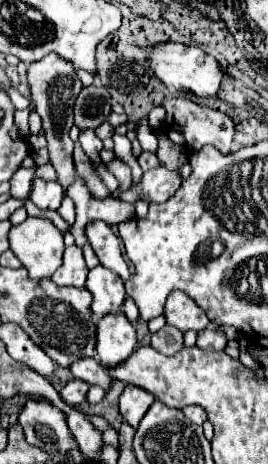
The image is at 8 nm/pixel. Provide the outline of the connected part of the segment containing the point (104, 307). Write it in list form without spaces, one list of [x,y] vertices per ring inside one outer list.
[[[97,265],[95,269],[89,271],[85,287],[93,293],[91,309],[97,319],[109,313],[121,313],[121,307],[127,299],[127,291],[121,277],[117,277],[117,273]]]

